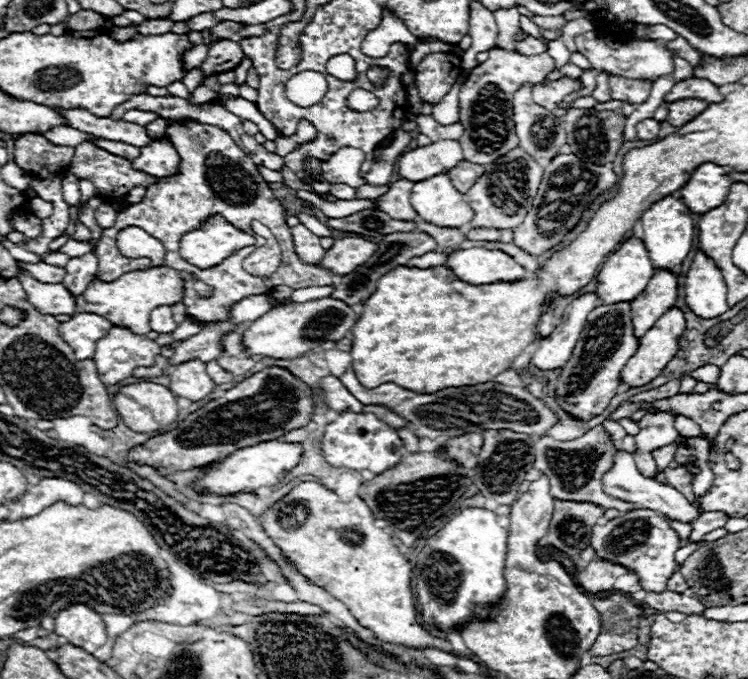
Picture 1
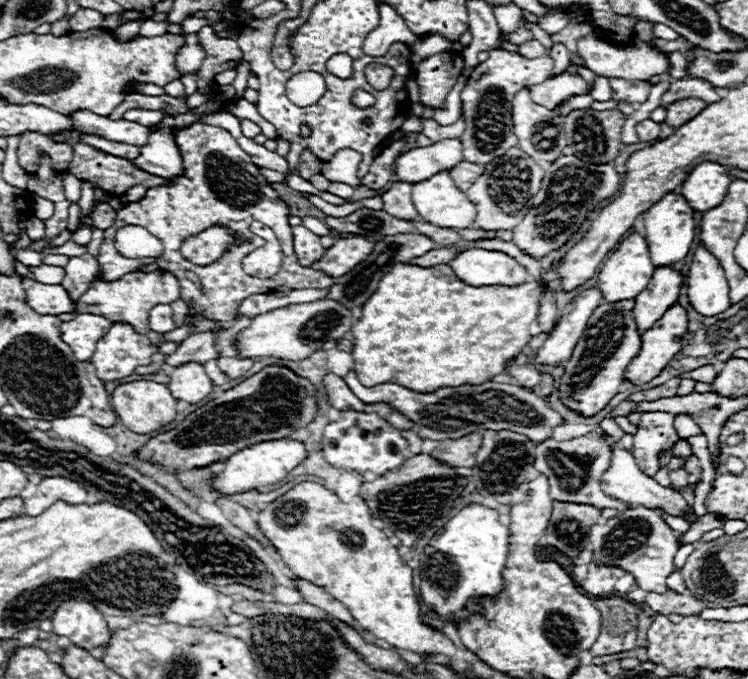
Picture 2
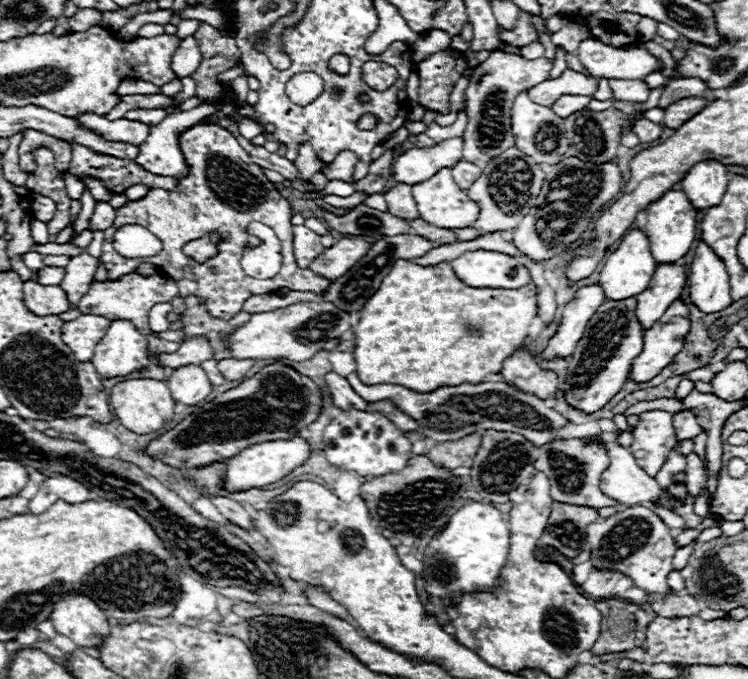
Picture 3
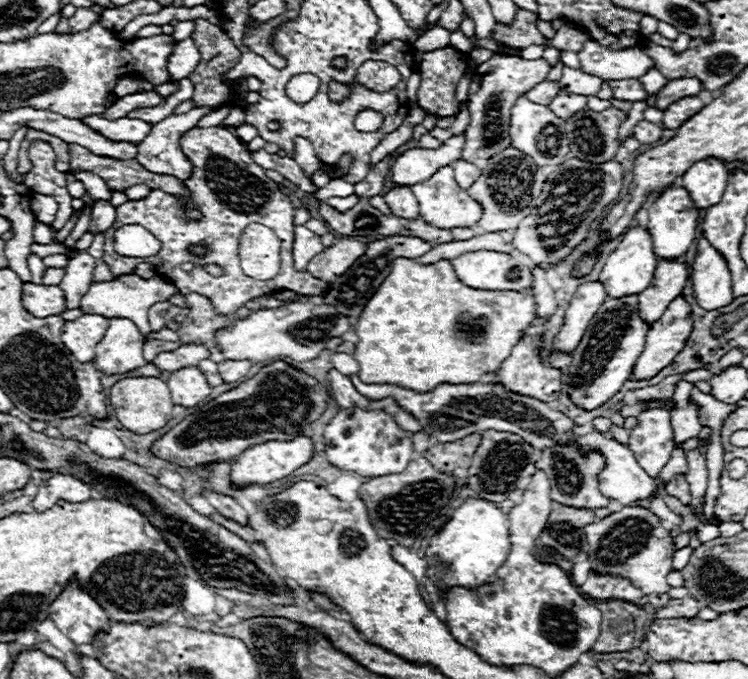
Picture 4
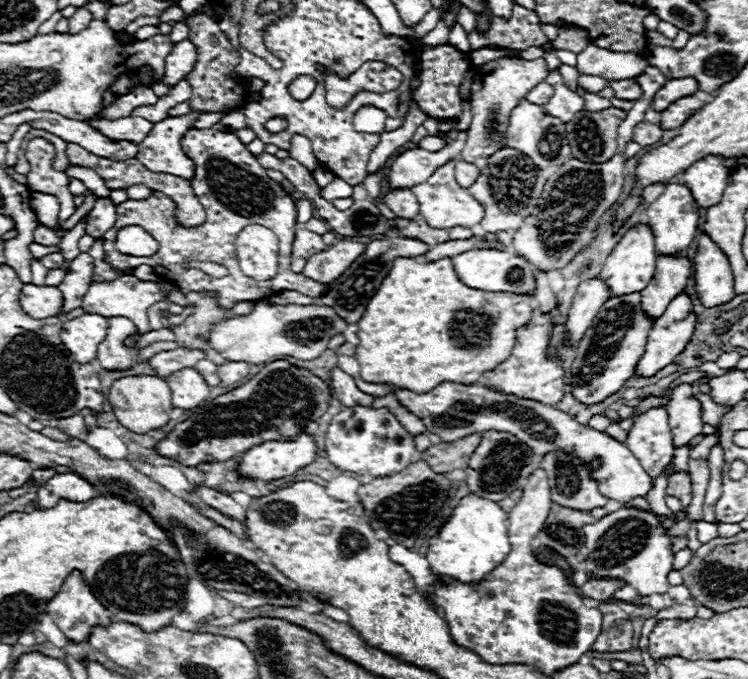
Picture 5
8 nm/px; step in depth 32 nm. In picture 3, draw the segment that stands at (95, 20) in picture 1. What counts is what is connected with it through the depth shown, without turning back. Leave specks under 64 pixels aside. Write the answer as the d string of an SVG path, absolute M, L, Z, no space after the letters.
M80 8L70 20L70 32L84 32L92 26L102 24L102 12L92 10L92 8Z

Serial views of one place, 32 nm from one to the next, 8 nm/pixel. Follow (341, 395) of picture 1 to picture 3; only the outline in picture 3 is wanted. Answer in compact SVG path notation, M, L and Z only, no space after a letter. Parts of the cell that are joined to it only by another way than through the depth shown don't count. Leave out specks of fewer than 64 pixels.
M326 374L326 388L328 388L328 394L332 398L332 404L340 410L350 410L350 408L356 408L356 410L366 410L368 402L364 402L362 398L356 396L356 392L348 386L346 378L340 376L340 374Z

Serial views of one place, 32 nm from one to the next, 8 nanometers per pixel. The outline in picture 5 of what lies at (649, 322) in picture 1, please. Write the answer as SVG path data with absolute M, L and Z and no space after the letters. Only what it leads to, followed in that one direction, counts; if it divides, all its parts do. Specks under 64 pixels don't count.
M658 256L656 274L652 282L640 292L642 294L640 306L650 320L656 320L658 316L664 314L666 306L686 288L690 274L692 274L692 264L686 258Z

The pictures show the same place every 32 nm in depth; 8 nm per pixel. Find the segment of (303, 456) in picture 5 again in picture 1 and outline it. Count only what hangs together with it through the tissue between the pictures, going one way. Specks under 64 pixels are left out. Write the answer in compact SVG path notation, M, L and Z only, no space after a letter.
M268 440L268 442L248 446L248 448L240 448L228 454L220 462L220 468L206 466L206 472L200 474L198 480L194 482L194 490L196 492L206 490L210 494L228 496L228 494L238 494L238 492L254 492L260 486L274 486L284 478L284 474L288 474L296 466L296 462L300 462L300 456L302 456L300 444L288 444L288 442L278 442L278 440Z

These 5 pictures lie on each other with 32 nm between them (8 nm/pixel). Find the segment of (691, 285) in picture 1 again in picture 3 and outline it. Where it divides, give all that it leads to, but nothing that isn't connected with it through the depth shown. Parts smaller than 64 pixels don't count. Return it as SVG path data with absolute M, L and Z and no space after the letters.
M702 240L696 248L696 256L690 264L686 282L690 286L692 304L696 304L704 314L720 312L732 304L726 268Z

